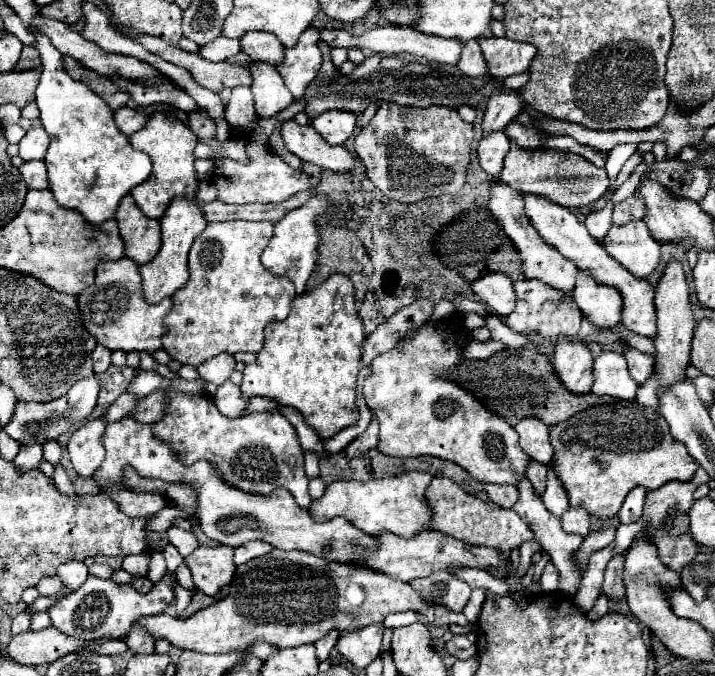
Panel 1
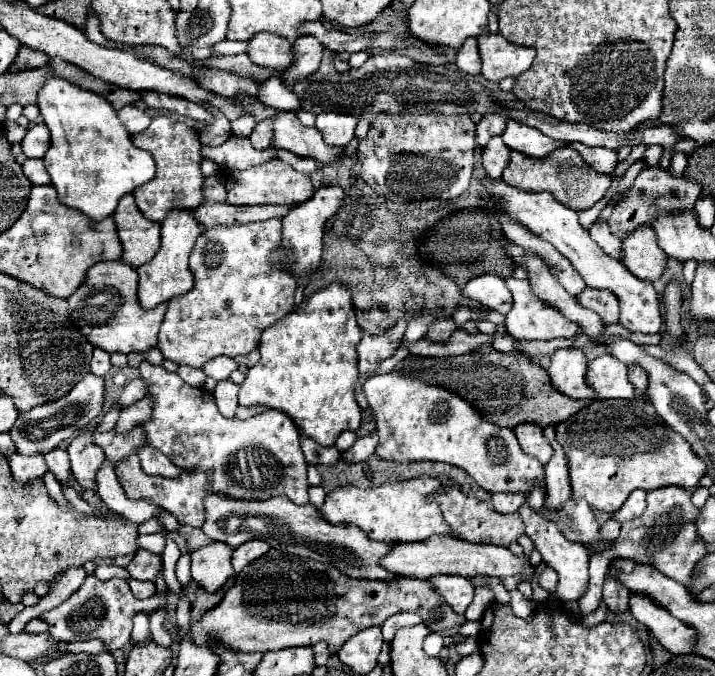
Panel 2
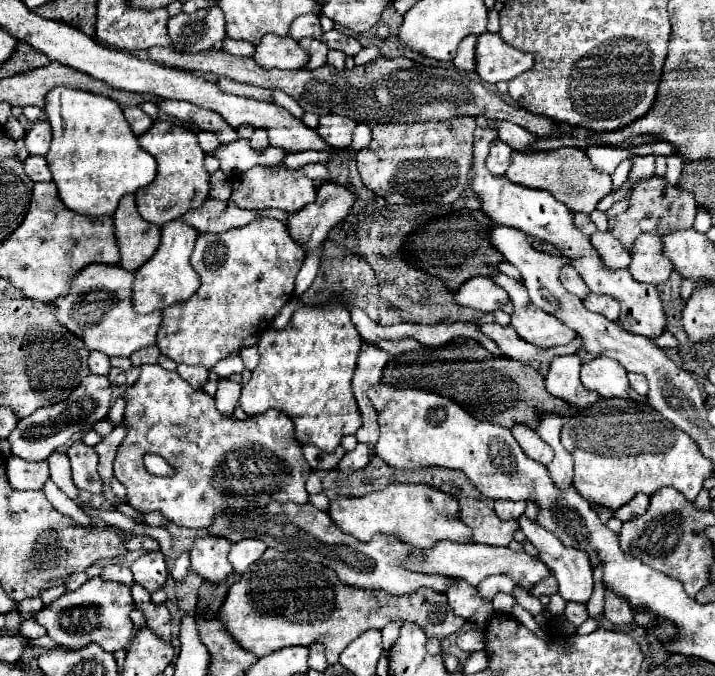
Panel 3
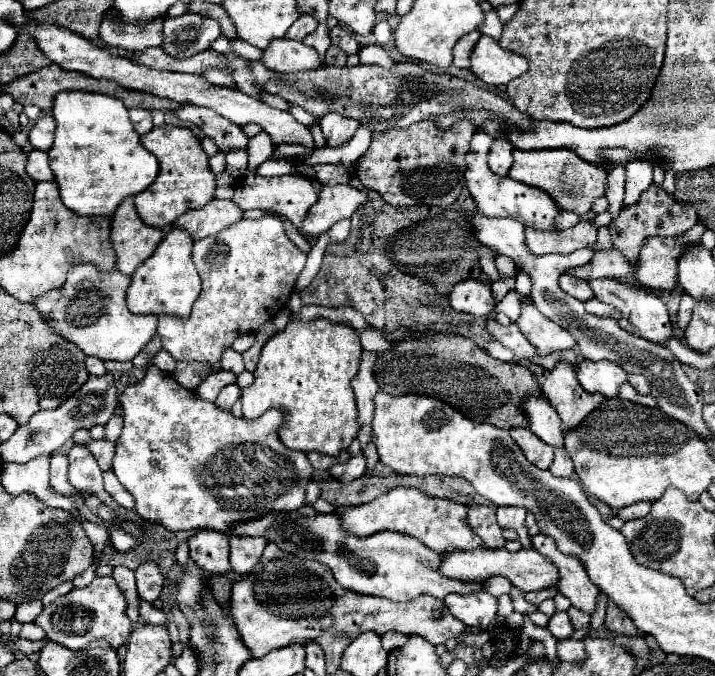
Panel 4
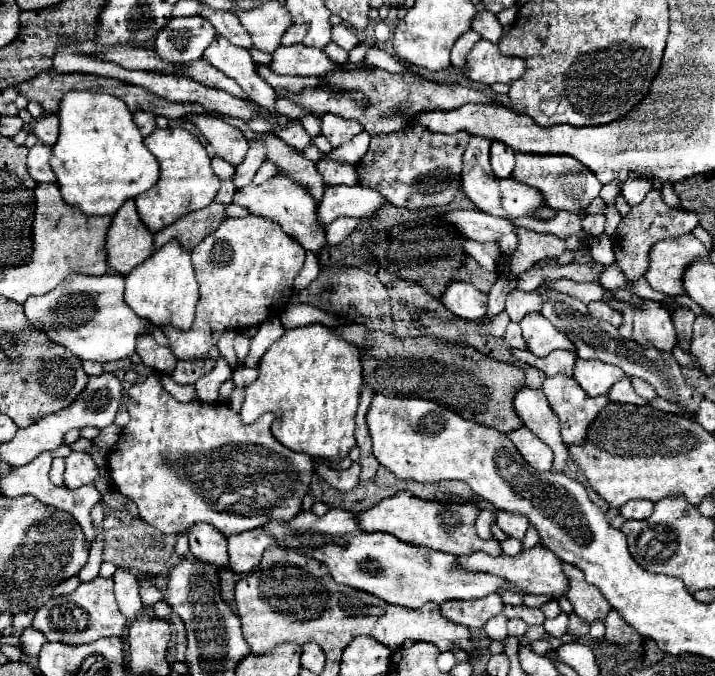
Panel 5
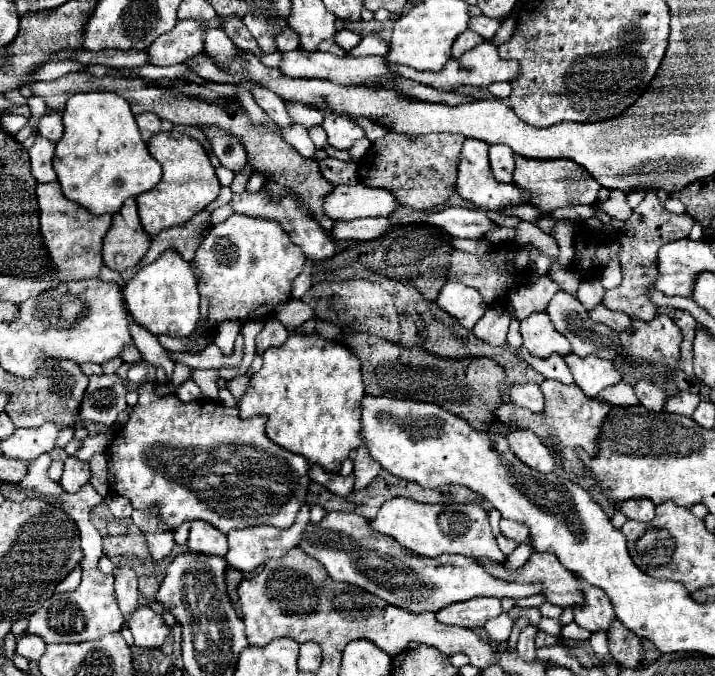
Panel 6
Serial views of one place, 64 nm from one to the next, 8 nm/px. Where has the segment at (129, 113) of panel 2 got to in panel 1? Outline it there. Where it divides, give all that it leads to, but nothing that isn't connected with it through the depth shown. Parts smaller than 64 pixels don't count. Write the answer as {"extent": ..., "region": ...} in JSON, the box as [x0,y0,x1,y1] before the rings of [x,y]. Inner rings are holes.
{"extent":[114,106,148,136],"region":[[[124,106],[124,108],[120,108],[120,110],[114,112],[114,120],[116,120],[120,132],[124,132],[126,136],[130,136],[130,134],[138,132],[146,124],[148,118],[140,110]]]}

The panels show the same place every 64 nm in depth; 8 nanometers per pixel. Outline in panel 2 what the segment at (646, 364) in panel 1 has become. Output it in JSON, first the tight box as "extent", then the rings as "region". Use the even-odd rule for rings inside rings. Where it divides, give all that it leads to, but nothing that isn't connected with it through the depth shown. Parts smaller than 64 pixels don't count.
{"extent":[628,366,648,392],"region":[[[630,366],[628,368],[628,378],[630,378],[630,382],[634,384],[634,388],[638,390],[638,392],[646,392],[646,388],[648,388],[648,376],[646,376],[646,372],[640,368],[640,366]]]}

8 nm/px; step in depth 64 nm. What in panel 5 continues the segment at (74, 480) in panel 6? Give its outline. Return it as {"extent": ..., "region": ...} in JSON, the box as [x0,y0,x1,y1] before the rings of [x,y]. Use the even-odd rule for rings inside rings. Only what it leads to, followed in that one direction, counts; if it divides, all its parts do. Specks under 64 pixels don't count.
{"extent":[64,452,98,490],"region":[[[70,452],[66,458],[66,472],[64,472],[64,486],[76,490],[84,484],[92,484],[98,476],[98,468],[88,452]]]}

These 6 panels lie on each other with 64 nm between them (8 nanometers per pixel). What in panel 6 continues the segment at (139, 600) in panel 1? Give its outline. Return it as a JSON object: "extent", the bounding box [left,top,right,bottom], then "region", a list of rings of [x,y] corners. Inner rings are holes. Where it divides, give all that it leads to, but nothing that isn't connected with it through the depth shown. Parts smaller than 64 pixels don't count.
{"extent":[20,454,124,644],"region":[[[48,454],[38,456],[34,462],[30,462],[30,470],[26,478],[20,482],[22,488],[26,490],[42,490],[42,496],[54,496],[56,502],[62,502],[62,510],[76,522],[80,530],[80,548],[82,548],[82,582],[76,590],[72,592],[54,592],[28,620],[26,634],[38,634],[46,644],[56,644],[56,642],[86,642],[86,640],[96,640],[106,634],[118,632],[124,624],[124,614],[118,608],[116,594],[114,594],[114,576],[112,574],[102,574],[98,570],[98,560],[102,556],[102,538],[98,530],[90,522],[90,510],[102,502],[102,496],[86,484],[82,492],[76,494],[66,494],[64,490],[58,488],[56,482],[48,478],[48,466],[52,458]]]}

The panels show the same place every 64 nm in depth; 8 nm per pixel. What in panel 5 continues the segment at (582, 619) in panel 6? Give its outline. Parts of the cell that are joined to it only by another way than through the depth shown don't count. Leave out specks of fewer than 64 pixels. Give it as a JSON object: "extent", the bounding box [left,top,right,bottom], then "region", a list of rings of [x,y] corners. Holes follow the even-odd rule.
{"extent":[564,564,610,624],"region":[[[564,564],[564,574],[570,580],[570,588],[568,588],[568,600],[574,606],[574,612],[586,622],[586,624],[594,624],[596,620],[606,620],[608,612],[610,612],[610,604],[606,602],[606,598],[602,596],[602,592],[588,584],[584,580],[584,574],[572,566],[572,564]]]}

